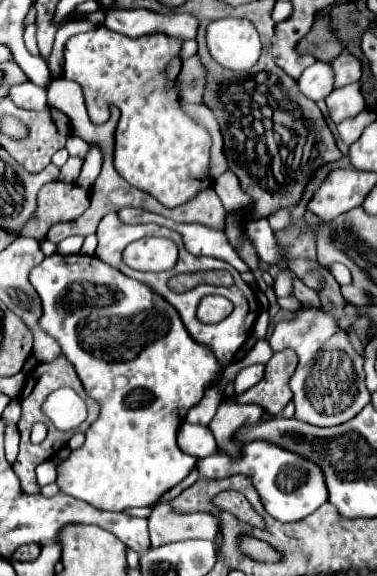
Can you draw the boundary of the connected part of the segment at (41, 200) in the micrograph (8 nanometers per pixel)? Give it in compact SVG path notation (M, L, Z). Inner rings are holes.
M56 180L44 185L39 191L37 197L37 208L33 215L33 220L29 220L29 224L25 224L23 234L31 234L33 238L41 240L45 238L49 230L49 226L61 222L61 220L73 220L77 218L81 212L85 212L90 204L89 191L77 184L67 184Z

